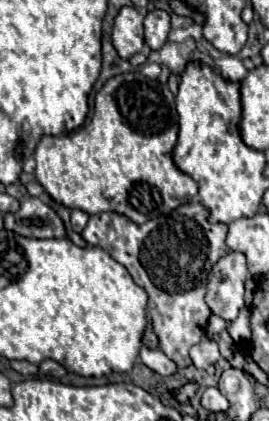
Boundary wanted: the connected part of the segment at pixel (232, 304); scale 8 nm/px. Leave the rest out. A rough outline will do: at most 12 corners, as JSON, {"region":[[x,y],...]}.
{"region":[[230,252],[212,268],[206,304],[236,320],[244,306],[248,268]]}

